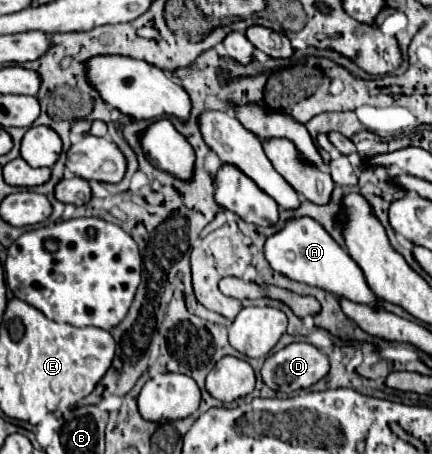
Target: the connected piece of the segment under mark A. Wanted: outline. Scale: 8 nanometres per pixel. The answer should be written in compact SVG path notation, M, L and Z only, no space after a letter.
M311 217L287 219L285 227L281 231L267 237L263 253L265 253L265 259L269 261L269 265L289 279L295 279L295 281L301 281L301 283L307 283L313 287L321 287L337 297L347 297L355 303L367 303L367 305L377 307L377 297L373 295L367 281L363 279L363 271L359 269L359 265Z

